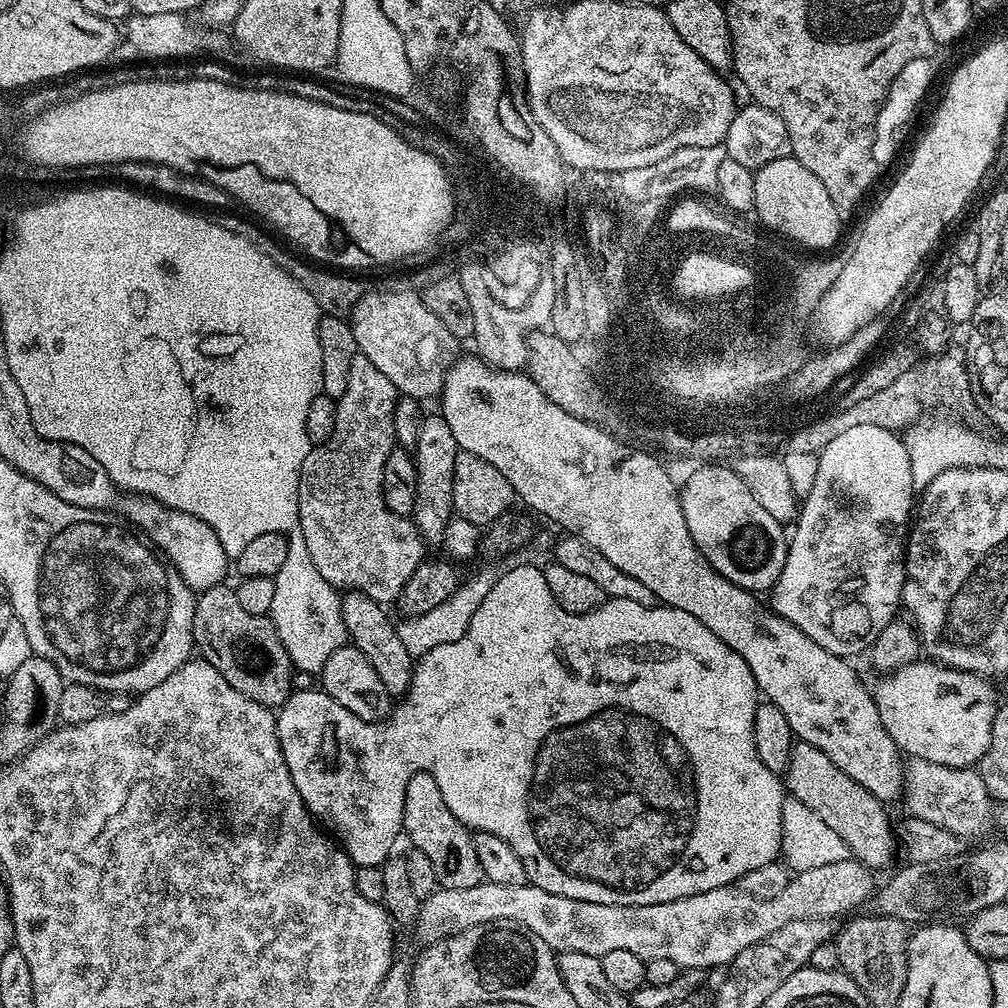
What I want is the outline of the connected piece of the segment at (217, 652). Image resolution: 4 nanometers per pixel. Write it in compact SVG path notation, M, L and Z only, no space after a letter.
M227 583L215 584L196 596L192 638L195 651L214 666L238 694L246 694L246 698L273 710L279 709L292 695L294 669L286 646L282 646L282 638L278 638L278 630L268 616L242 610L242 606L238 606L235 587Z

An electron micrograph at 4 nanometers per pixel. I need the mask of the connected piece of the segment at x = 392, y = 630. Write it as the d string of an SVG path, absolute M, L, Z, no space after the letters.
M345 591L340 597L342 618L346 622L351 647L362 650L366 654L366 662L374 666L374 671L386 686L389 697L400 698L407 692L412 681L414 658L406 646L402 646L402 638L396 632L396 624L387 616L385 605L374 602L372 598L361 592Z

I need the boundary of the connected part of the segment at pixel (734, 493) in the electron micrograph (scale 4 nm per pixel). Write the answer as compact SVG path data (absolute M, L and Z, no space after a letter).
M708 462L693 467L696 469L685 478L684 484L682 480L680 501L690 538L694 538L710 566L739 588L753 594L775 589L788 553L785 525L754 502L754 494L750 494L746 482L742 482L733 467L723 466L720 462Z

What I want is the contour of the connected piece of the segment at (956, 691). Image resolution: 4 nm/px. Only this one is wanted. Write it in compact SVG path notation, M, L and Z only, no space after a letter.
M927 658L917 659L915 662L906 665L894 672L881 675L880 681L877 682L876 688L874 684L874 695L876 697L876 705L878 706L878 714L882 718L882 726L886 730L886 734L890 734L890 738L895 742L896 747L900 749L905 757L913 760L925 760L926 762L936 762L942 766L950 768L970 768L979 765L980 760L986 754L986 750L990 746L990 738L992 737L992 727L994 726L994 718L998 707L998 699L996 700L996 692L991 683L985 680L983 676L975 676L969 672L959 672L956 668L943 667Z

